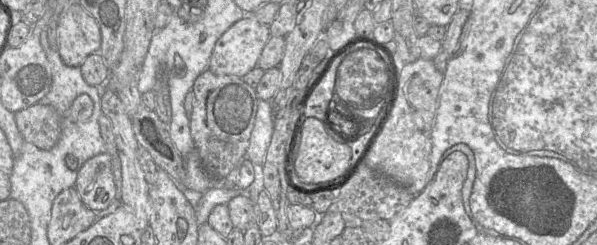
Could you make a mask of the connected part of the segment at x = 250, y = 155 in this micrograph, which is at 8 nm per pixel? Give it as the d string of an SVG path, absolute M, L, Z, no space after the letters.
M259 100L255 125L252 130L246 158L253 165L263 165L274 129L271 101Z

